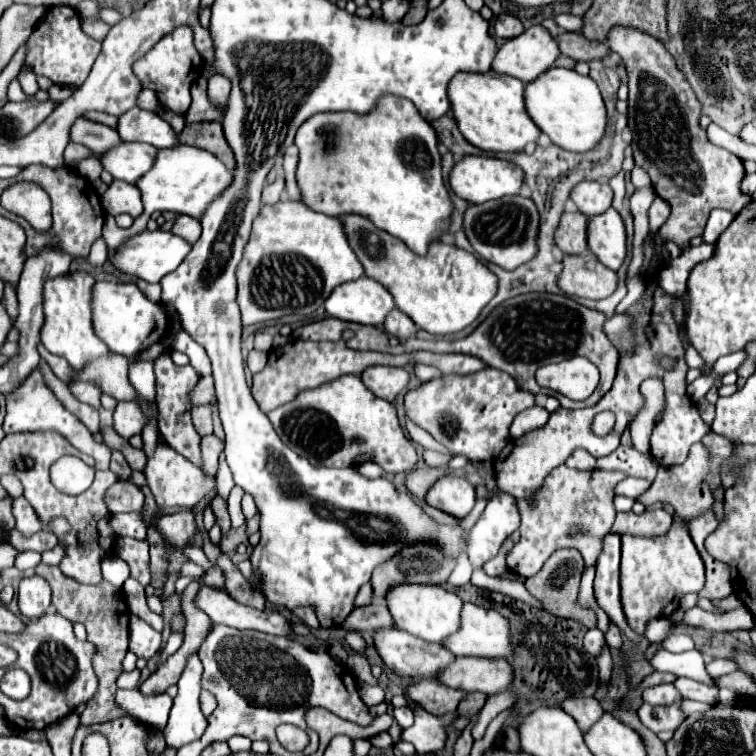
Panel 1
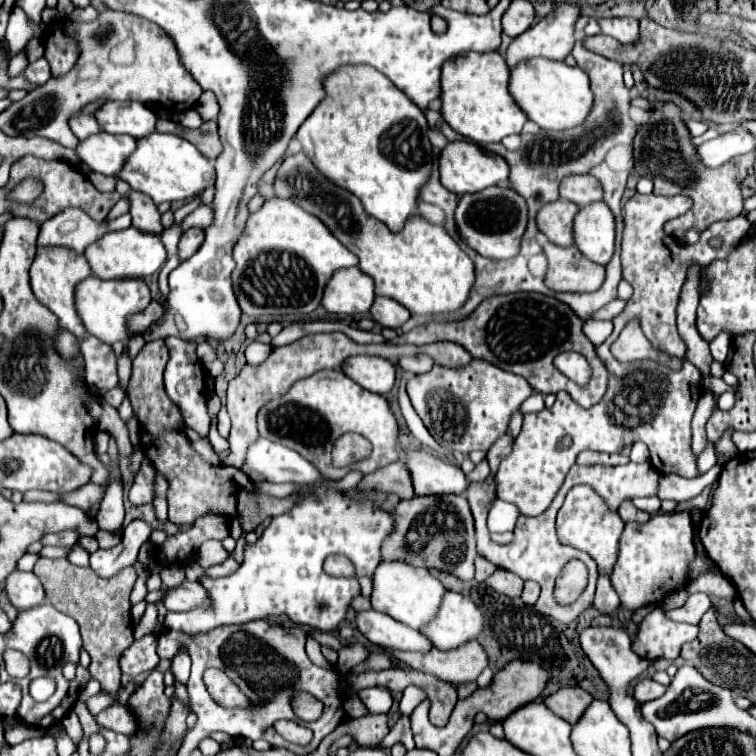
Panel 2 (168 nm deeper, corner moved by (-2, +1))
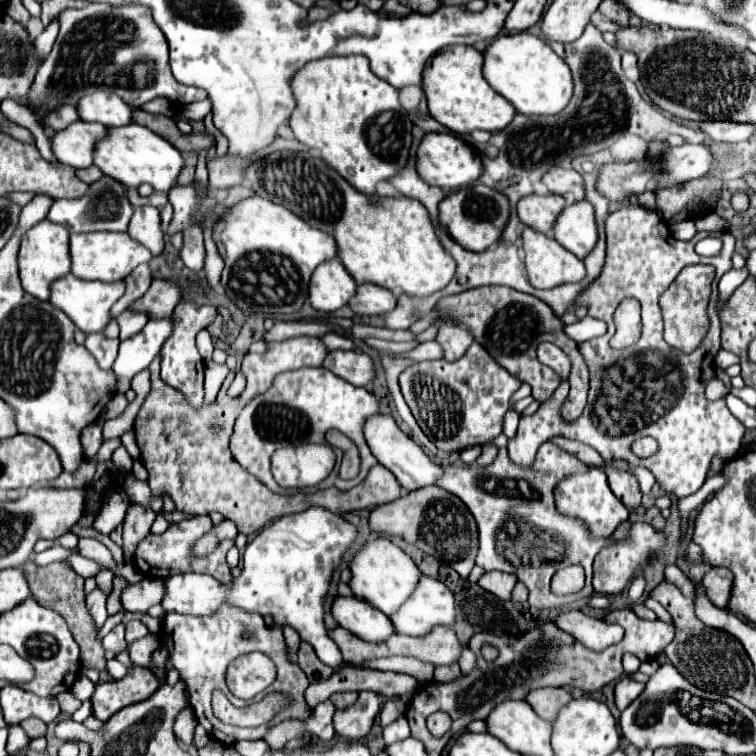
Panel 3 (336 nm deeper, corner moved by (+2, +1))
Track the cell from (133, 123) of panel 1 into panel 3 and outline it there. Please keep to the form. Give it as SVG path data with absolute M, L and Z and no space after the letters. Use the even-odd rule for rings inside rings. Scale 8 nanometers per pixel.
M104 91L86 95L82 103L78 103L78 115L82 121L102 123L106 127L122 127L132 123L132 107L122 103L118 95L110 95Z

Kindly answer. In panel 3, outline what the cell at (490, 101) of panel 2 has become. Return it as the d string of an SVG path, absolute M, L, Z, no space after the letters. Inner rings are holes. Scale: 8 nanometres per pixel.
M468 45L448 47L446 51L434 55L434 59L430 59L430 63L426 65L426 79L422 83L422 89L428 99L430 115L454 133L466 135L476 129L500 133L516 115L516 109L488 85L482 75L482 67L484 55L476 47Z

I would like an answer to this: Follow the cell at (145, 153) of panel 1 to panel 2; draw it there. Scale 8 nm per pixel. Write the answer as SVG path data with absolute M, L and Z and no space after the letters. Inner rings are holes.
M100 131L98 135L90 135L90 139L82 139L74 151L92 171L102 175L116 175L134 147L136 139L130 135L110 135Z

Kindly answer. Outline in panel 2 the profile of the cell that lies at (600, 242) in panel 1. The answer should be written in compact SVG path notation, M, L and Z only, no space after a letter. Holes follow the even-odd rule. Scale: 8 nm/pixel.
M602 203L582 207L574 217L574 245L590 261L606 265L614 253L614 217Z

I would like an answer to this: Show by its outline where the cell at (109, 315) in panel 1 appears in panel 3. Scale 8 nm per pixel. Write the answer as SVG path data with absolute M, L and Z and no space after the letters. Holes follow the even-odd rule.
M70 273L58 279L54 287L50 287L50 303L62 309L74 321L74 325L88 335L88 333L102 333L106 329L106 325L112 321L110 309L124 293L126 293L126 281L116 281L116 283L84 281Z

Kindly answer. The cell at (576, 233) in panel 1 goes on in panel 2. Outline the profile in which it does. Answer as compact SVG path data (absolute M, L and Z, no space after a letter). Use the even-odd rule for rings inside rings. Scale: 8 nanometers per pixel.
M558 199L554 203L542 205L536 215L538 229L556 245L570 247L572 245L572 221L578 213L578 205Z

